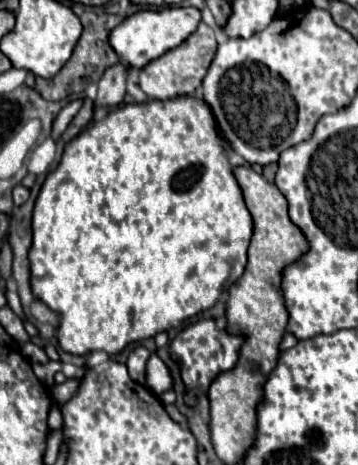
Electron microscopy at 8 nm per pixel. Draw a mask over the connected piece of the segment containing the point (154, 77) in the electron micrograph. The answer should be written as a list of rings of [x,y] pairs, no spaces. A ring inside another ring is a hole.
[[[199,22],[199,28],[181,46],[165,52],[163,56],[151,60],[145,68],[141,68],[139,72],[141,90],[149,98],[157,98],[157,100],[175,98],[179,94],[193,94],[201,86],[201,80],[205,78],[207,68],[215,56],[215,50],[217,50],[215,32],[205,22]]]

